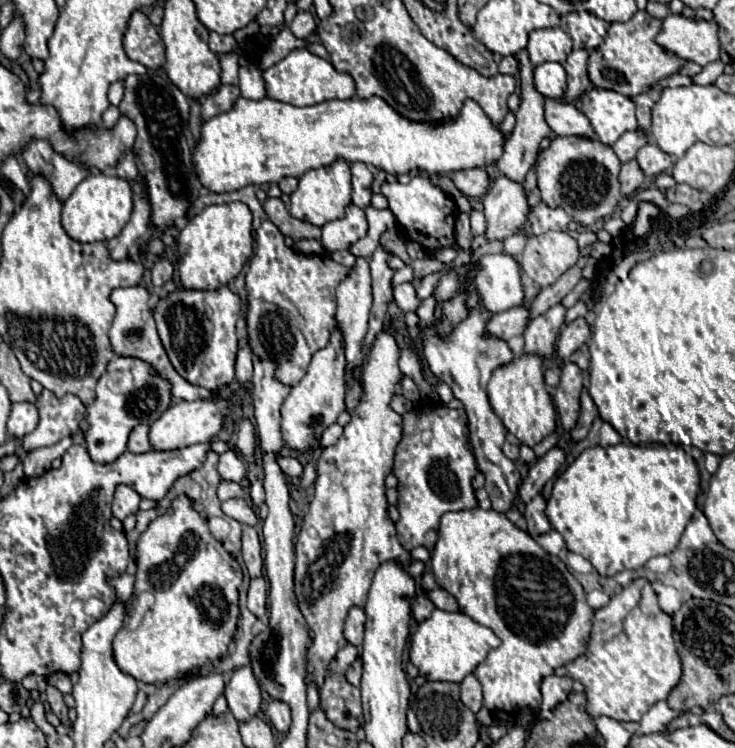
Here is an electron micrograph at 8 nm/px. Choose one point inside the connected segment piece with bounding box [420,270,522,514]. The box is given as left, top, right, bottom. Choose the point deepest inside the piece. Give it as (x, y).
(465, 358)

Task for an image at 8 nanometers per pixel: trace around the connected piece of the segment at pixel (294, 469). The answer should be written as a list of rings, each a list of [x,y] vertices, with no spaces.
[[[278,456],[278,466],[286,476],[300,476],[302,464],[294,456]]]

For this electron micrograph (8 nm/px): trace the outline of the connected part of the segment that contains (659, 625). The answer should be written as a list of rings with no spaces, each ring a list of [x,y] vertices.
[[[644,578],[634,580],[630,586],[626,586],[620,594],[614,594],[610,602],[604,608],[598,608],[592,620],[592,634],[588,642],[588,650],[572,660],[570,664],[564,664],[554,670],[556,676],[568,676],[572,680],[582,682],[586,688],[587,704],[586,712],[592,718],[608,716],[618,722],[640,722],[642,716],[660,700],[666,700],[672,688],[678,684],[682,668],[680,658],[674,648],[672,640],[672,618],[666,616],[658,608],[656,592],[652,590],[650,582]]]

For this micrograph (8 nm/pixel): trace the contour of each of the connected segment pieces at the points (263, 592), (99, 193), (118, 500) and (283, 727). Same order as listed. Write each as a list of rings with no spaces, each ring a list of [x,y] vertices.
[[[262,576],[260,578],[252,578],[250,580],[250,588],[248,588],[248,608],[258,618],[262,618],[266,614],[266,596],[268,596],[266,580]]]
[[[90,172],[70,194],[62,208],[62,226],[78,242],[98,242],[118,236],[132,214],[132,188],[130,182],[102,172]]]
[[[120,484],[120,486],[116,488],[116,494],[114,494],[112,514],[114,514],[118,520],[124,520],[128,514],[136,514],[136,512],[138,512],[138,504],[140,504],[140,496],[138,496],[132,488]]]
[[[272,700],[266,708],[266,714],[278,732],[288,732],[292,718],[290,718],[290,706],[286,702]]]

